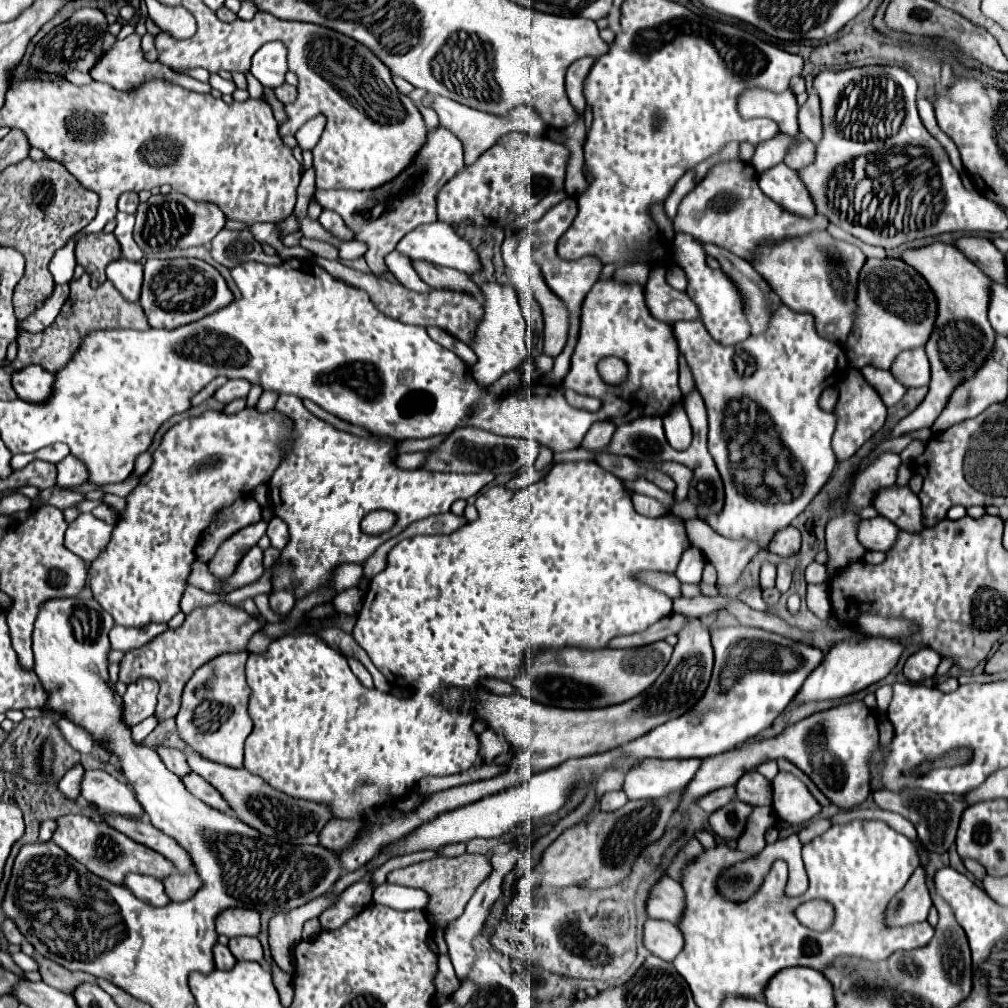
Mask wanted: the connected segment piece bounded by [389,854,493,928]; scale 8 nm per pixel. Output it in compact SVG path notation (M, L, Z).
M461 854L455 858L433 858L427 862L411 864L401 870L393 870L389 874L389 884L399 884L399 886L413 886L413 888L423 888L429 892L431 900L427 906L427 916L433 922L435 928L445 928L449 920L457 918L457 910L465 908L471 896L475 894L477 886L485 882L493 872L491 860L487 854Z

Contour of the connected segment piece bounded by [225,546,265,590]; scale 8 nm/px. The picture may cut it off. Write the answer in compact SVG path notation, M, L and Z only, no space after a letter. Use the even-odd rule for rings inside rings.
M259 546L251 548L243 560L239 562L235 574L231 578L225 580L227 588L229 590L235 590L235 588L241 588L245 584L251 584L251 582L257 582L265 572L265 566L263 566L263 550Z

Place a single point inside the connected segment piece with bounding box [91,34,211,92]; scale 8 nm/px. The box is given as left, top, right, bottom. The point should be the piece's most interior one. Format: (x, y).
(124, 67)

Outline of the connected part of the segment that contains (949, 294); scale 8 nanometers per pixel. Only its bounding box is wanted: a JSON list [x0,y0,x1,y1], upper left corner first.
[889,242,995,440]

